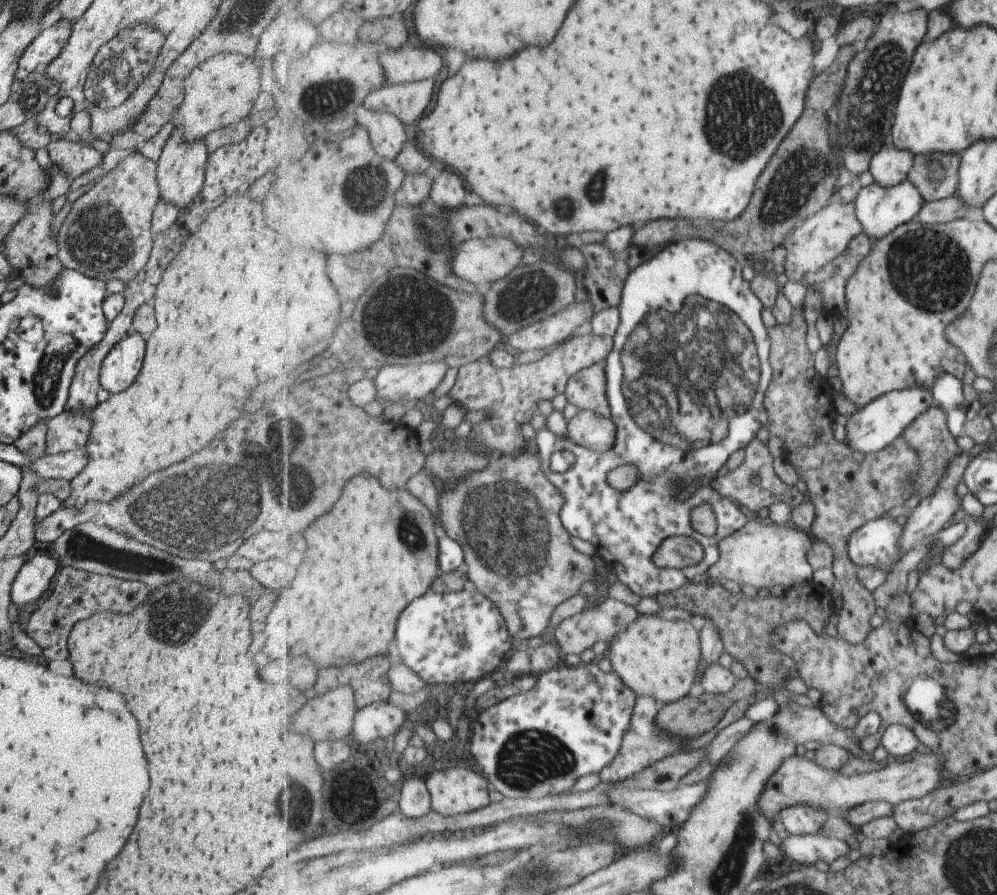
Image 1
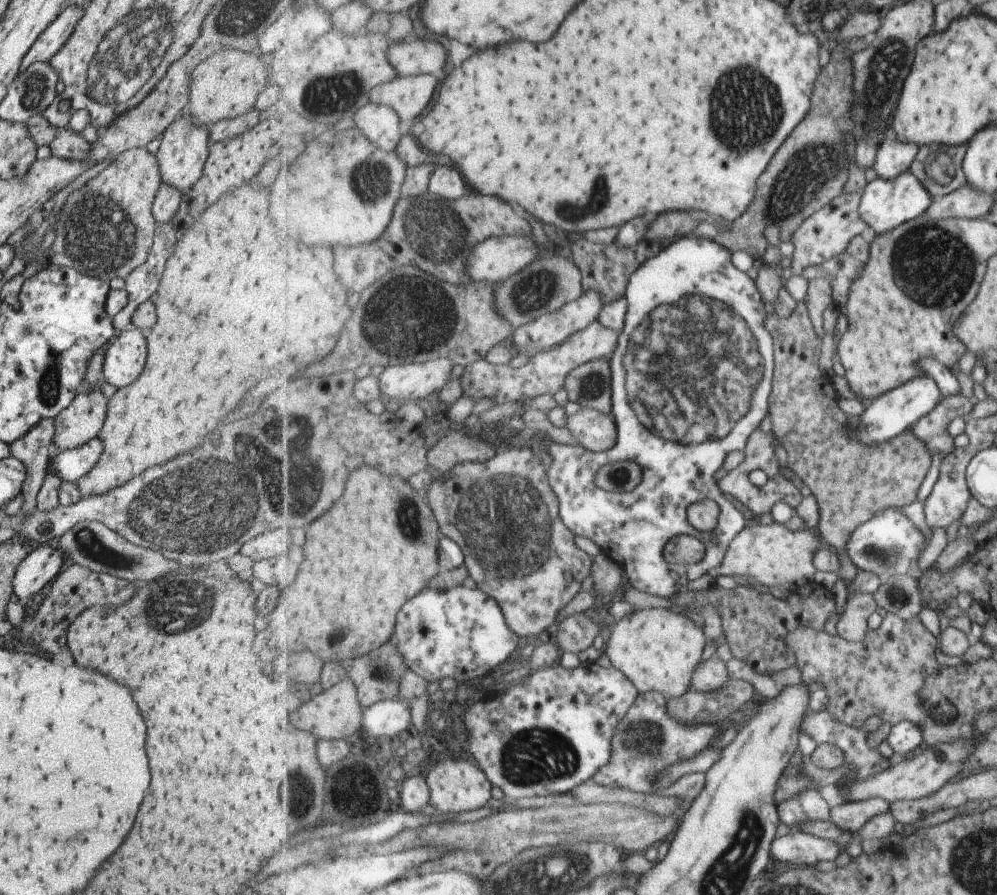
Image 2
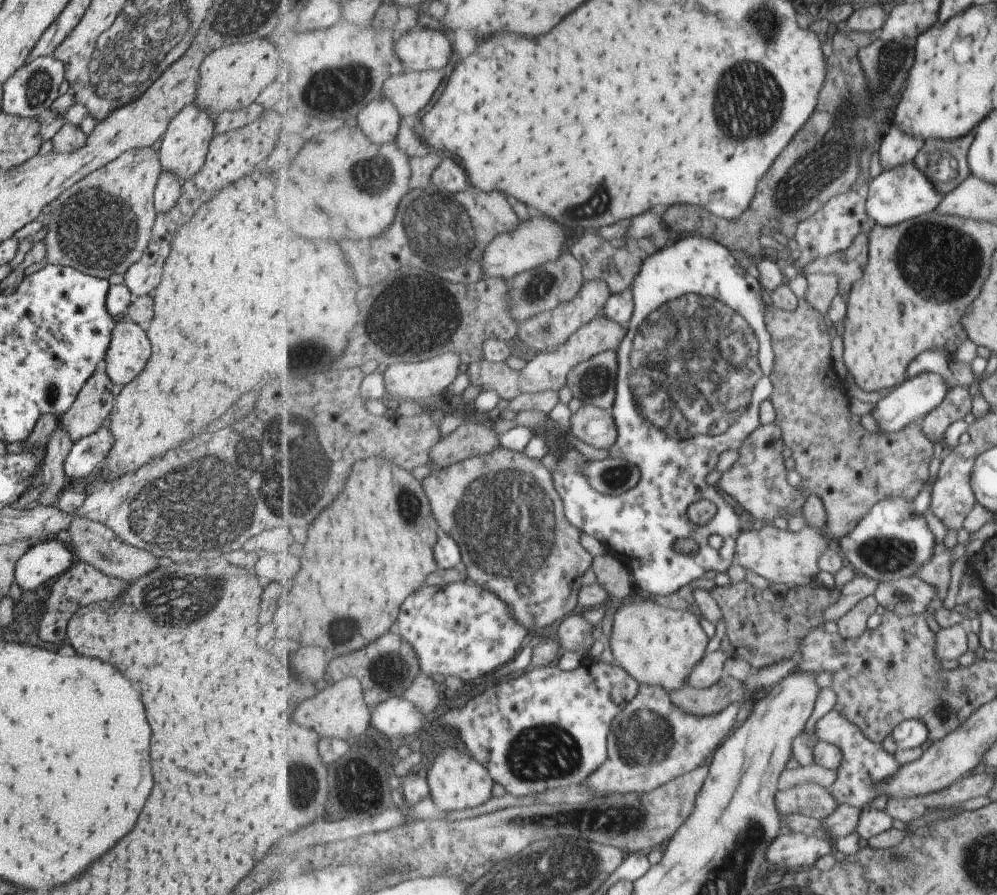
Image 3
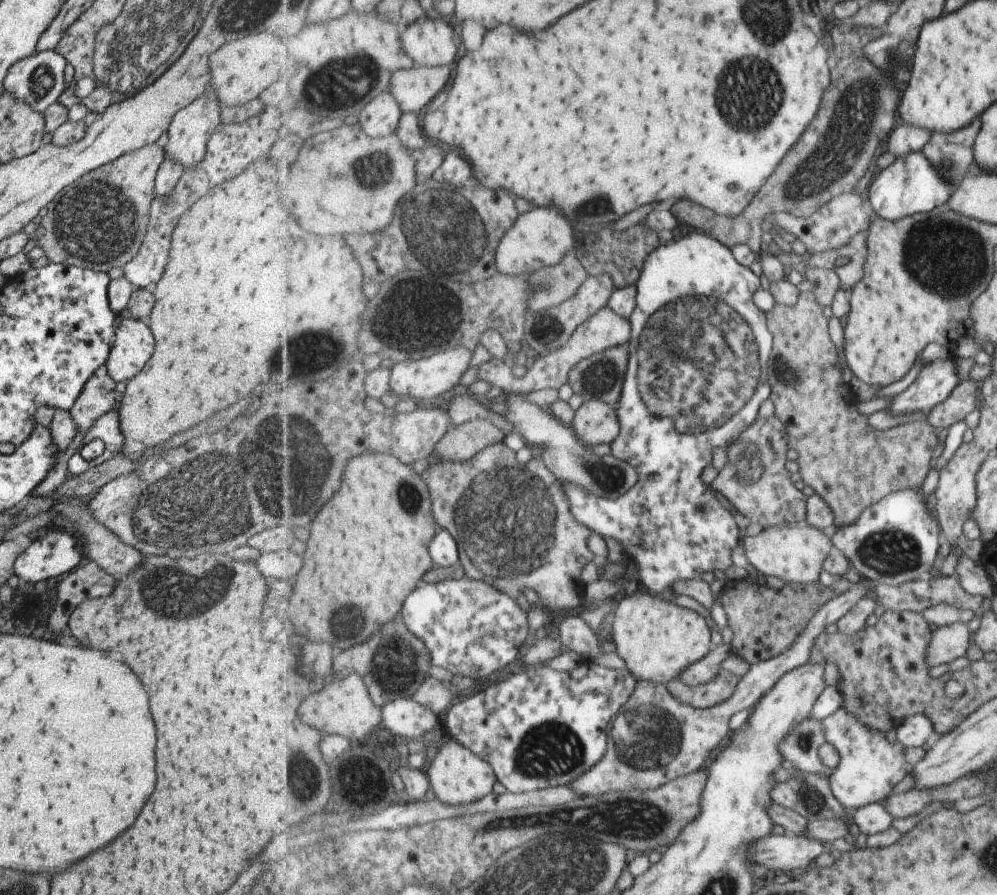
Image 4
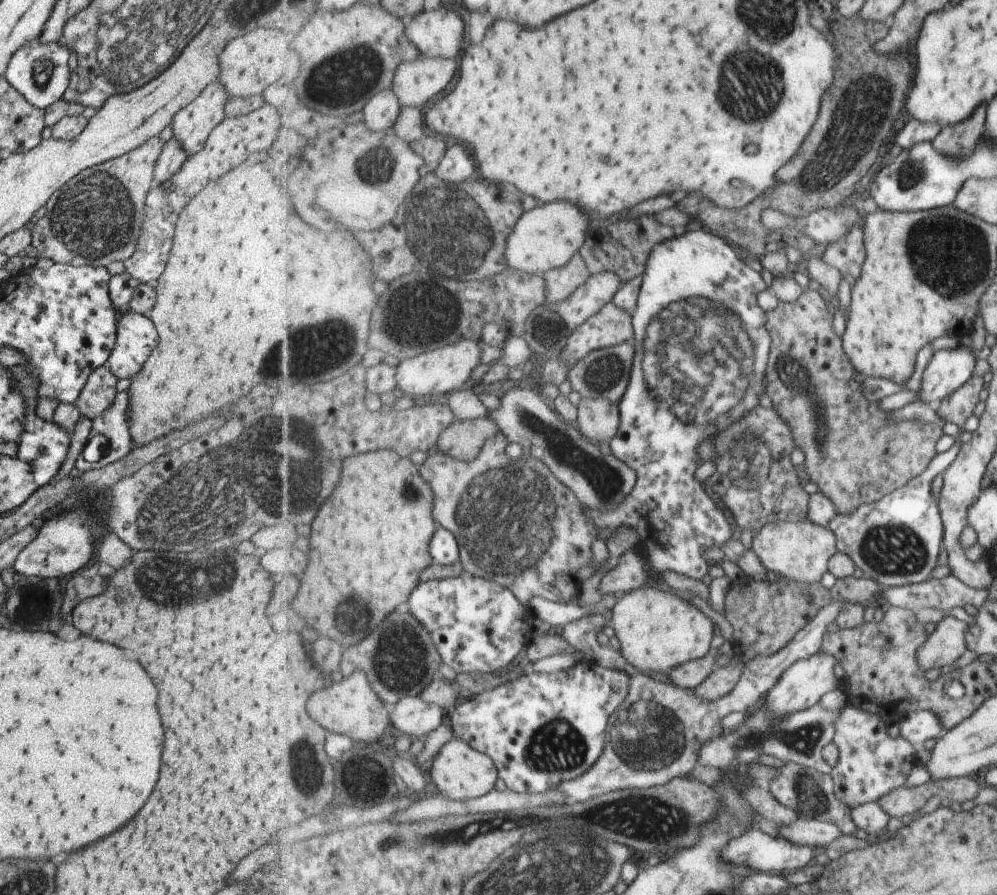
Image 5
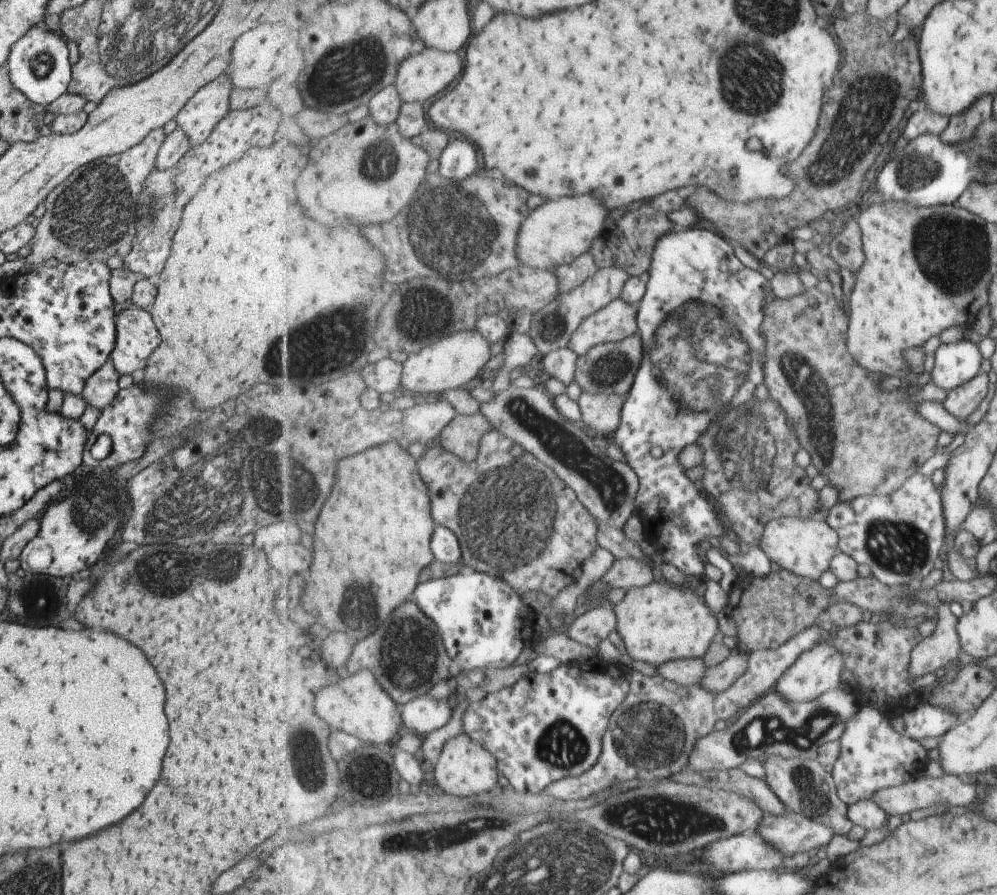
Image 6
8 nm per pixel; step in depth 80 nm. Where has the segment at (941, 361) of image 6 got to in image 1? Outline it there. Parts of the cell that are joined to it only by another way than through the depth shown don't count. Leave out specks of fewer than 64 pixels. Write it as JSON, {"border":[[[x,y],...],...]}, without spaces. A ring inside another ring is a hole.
{"border":[[[915,386],[911,390],[897,390],[877,398],[867,407],[858,409],[848,416],[846,423],[846,441],[853,450],[861,454],[873,454],[885,450],[903,435],[903,432],[921,416],[935,406],[936,392],[923,386]]]}

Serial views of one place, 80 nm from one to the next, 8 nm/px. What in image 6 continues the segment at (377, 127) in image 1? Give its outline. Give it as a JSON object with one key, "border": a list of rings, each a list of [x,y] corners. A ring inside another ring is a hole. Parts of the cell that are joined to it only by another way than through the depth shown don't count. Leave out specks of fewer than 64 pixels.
{"border":[[[396,83],[382,88],[369,104],[369,115],[378,125],[389,126],[395,123],[400,115],[404,100],[401,98]]]}

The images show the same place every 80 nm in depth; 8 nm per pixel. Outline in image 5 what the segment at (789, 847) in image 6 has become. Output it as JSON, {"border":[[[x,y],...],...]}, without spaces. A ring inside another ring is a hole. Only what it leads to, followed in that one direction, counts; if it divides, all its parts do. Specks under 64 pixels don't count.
{"border":[[[801,816],[797,817],[793,824],[777,826],[779,837],[801,846],[809,845],[820,850],[845,833],[835,823]]]}

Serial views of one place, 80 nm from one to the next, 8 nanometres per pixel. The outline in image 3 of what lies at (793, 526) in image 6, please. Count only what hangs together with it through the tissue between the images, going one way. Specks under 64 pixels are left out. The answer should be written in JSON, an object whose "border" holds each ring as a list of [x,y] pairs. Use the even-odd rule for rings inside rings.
{"border":[[[768,524],[760,530],[743,531],[737,539],[735,563],[764,577],[769,582],[786,584],[789,588],[813,585],[820,570],[820,558],[828,551],[830,539],[811,526],[799,531],[780,530]]]}

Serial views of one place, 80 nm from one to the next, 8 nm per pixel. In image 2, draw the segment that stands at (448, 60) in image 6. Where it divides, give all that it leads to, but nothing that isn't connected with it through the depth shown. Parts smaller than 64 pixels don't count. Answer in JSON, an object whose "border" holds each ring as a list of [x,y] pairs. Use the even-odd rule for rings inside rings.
{"border":[[[433,74],[405,76],[379,86],[371,94],[371,103],[391,106],[405,122],[415,122],[431,104],[439,80]]]}

